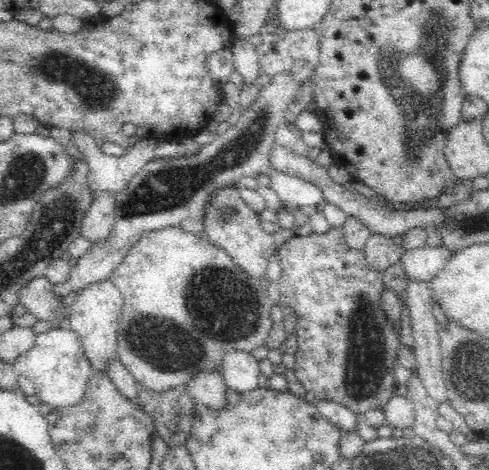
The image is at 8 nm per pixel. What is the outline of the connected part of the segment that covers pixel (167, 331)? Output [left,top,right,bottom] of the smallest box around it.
[109,226,274,391]

